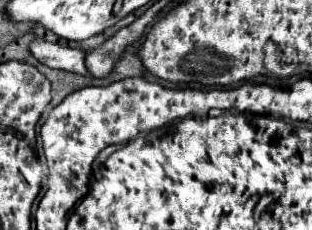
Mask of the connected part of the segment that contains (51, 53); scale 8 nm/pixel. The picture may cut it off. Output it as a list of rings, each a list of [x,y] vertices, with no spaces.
[[[33,40],[29,44],[31,54],[45,66],[53,70],[65,70],[75,74],[87,74],[85,68],[85,52],[81,48],[69,48],[45,40]]]

